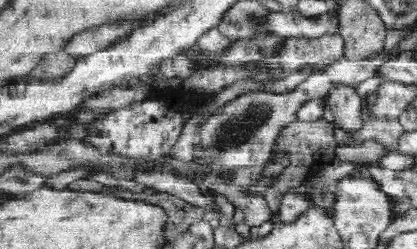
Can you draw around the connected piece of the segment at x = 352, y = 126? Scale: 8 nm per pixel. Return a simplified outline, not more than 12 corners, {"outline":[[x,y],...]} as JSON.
{"outline":[[332,85],[327,101],[337,127],[363,125],[363,100],[355,86]]}

